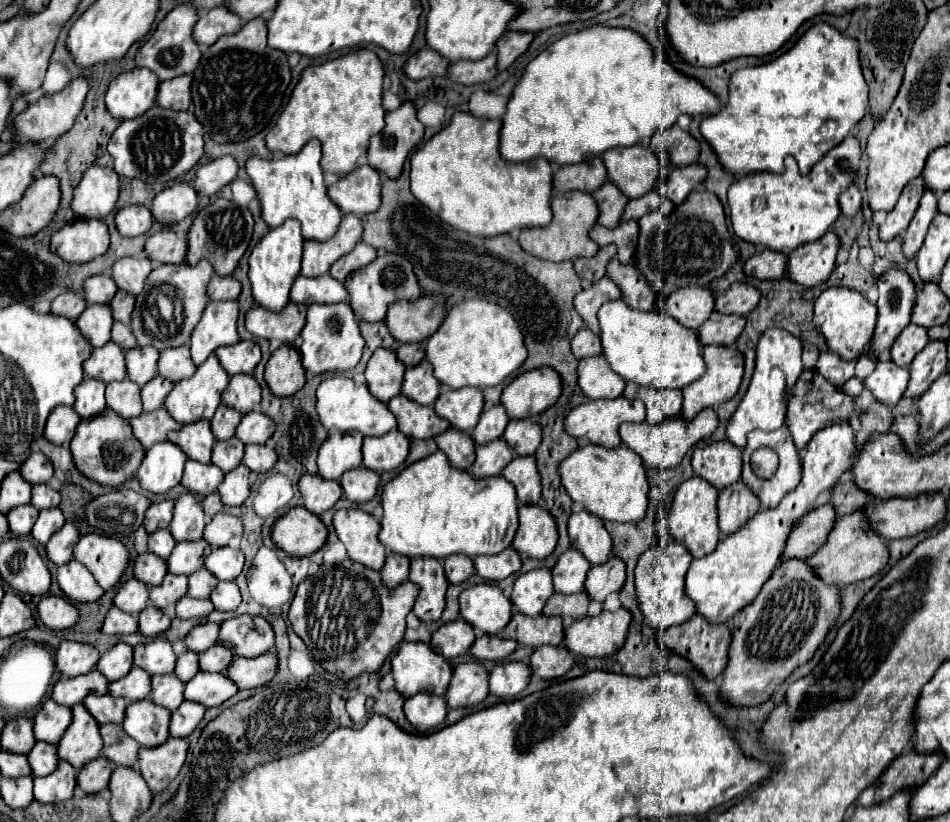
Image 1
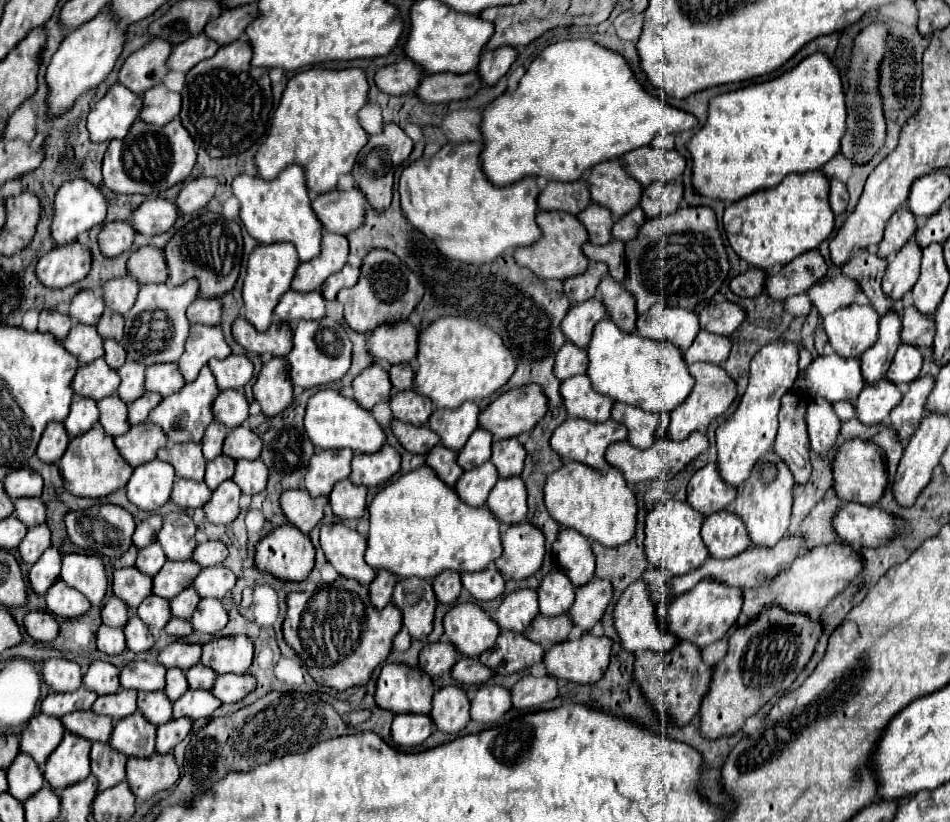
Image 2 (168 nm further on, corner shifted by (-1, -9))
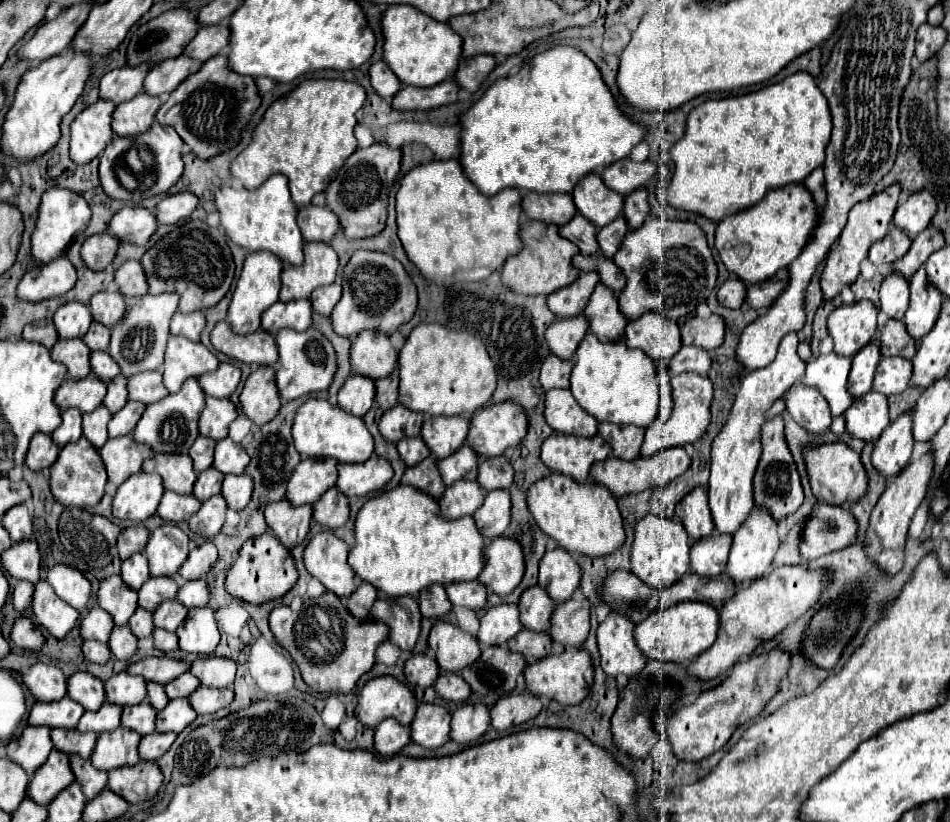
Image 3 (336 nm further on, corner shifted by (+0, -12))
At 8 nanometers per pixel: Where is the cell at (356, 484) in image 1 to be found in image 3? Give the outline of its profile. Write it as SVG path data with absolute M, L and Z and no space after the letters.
M337 488L327 490L313 506L313 518L331 530L343 526L349 520L349 498L345 498Z

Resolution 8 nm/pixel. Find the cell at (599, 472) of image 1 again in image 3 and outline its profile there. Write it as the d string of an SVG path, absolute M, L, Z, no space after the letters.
M553 472L551 476L535 482L527 492L527 506L537 520L539 528L557 540L567 552L579 552L587 556L607 556L617 552L625 544L625 530L617 498L589 480L587 484L575 484L569 476Z

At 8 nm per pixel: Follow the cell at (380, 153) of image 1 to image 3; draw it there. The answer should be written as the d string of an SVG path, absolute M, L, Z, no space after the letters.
M375 142L369 148L357 148L335 180L327 186L327 206L339 216L347 238L369 238L385 228L387 220L387 194L401 170L401 148L385 148Z

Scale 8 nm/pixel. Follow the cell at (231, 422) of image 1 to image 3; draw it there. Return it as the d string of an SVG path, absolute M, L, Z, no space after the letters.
M199 436L195 440L195 444L189 450L189 456L193 458L193 466L197 472L203 472L207 468L211 468L211 460L213 460L213 450L215 450L215 440L211 440L209 436Z

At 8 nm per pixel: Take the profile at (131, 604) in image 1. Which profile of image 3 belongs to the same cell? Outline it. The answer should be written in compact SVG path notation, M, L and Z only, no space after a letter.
M95 606L81 620L81 638L107 642L107 636L111 636L113 628L115 628L115 624L111 624L111 616L107 616L107 612L103 612L103 608Z

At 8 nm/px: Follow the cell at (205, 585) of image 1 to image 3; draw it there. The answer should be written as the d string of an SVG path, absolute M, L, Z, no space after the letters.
M165 600L153 612L153 622L157 628L165 628L169 632L175 632L175 628L179 628L179 624L185 620L185 616L187 616L187 608L179 606L177 600Z

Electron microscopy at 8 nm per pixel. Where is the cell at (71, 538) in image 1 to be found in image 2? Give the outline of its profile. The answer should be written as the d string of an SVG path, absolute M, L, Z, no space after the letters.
M50 547L46 549L46 553L40 557L40 561L36 565L32 565L32 569L28 571L26 579L28 579L28 585L30 589L36 593L36 595L44 595L46 589L58 581L58 571L60 571L60 561L62 561L62 555L56 547Z

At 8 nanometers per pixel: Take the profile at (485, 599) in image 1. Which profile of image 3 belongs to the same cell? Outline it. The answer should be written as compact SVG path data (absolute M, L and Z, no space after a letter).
M443 620L431 628L429 648L435 650L441 670L447 672L459 672L481 656L479 642L473 634L467 634L457 624Z

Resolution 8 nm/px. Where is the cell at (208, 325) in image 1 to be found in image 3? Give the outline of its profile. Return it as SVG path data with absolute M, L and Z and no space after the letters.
M171 336L165 352L163 382L167 390L175 394L183 386L183 380L213 372L217 366L217 356L201 342L191 342L185 336Z

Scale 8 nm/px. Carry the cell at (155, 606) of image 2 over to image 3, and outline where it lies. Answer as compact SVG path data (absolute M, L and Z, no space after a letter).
M137 608L135 614L131 616L129 620L129 628L131 632L137 636L137 638L151 638L151 632L153 632L153 620L151 620L153 612L147 612L143 608Z

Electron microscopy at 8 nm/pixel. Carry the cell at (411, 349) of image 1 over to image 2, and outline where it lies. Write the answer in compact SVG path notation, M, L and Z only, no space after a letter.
M400 363L400 365L392 365L388 369L388 377L390 377L390 383L392 383L392 389L394 391L406 391L406 389L412 389L412 365L410 363Z

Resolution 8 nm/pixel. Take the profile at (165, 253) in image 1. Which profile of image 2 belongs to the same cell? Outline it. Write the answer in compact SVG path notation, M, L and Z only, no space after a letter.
M140 247L130 255L126 267L128 267L128 275L134 277L140 285L164 283L168 279L164 253L160 253L160 249L156 247Z

